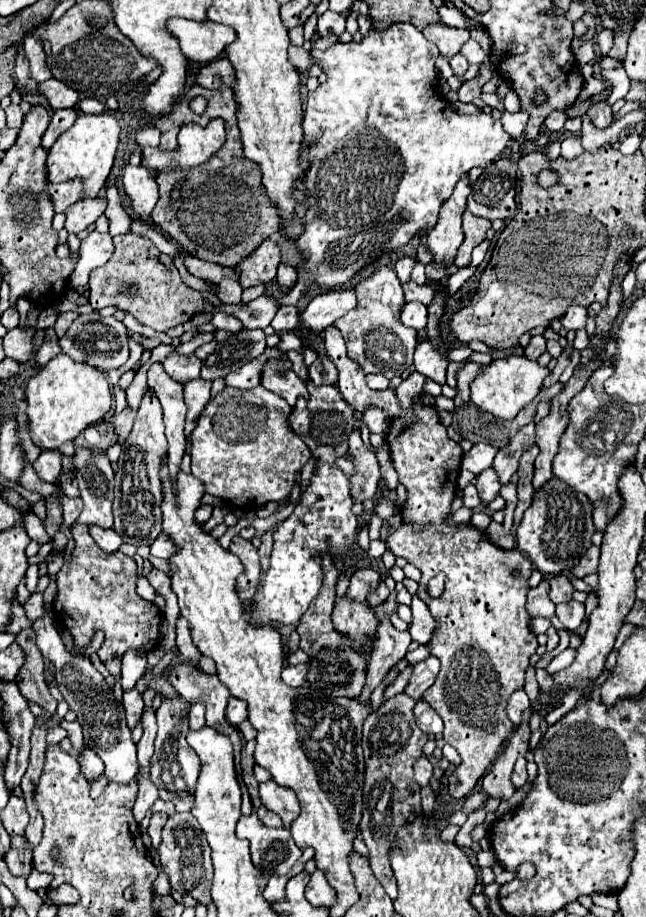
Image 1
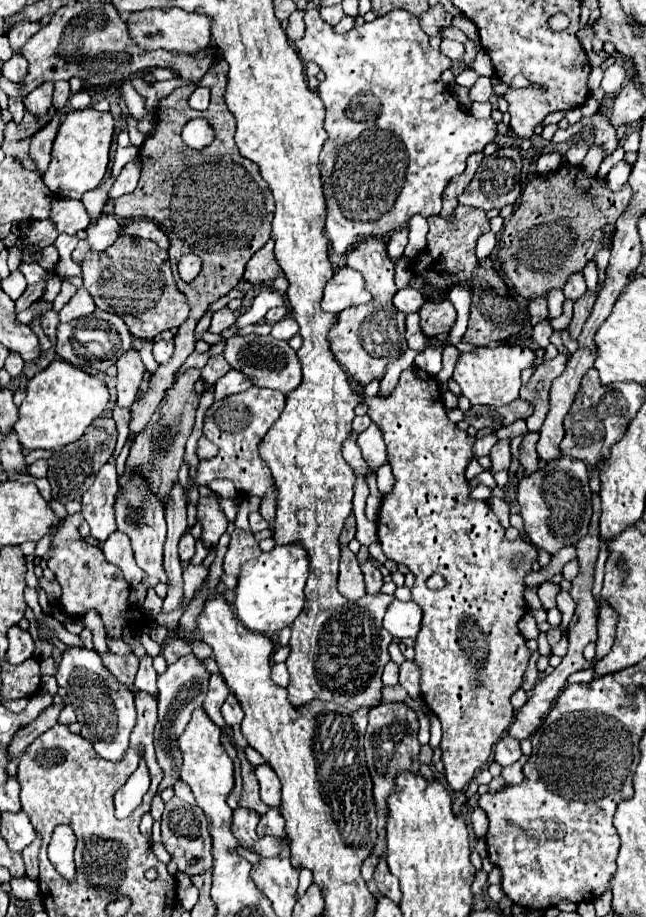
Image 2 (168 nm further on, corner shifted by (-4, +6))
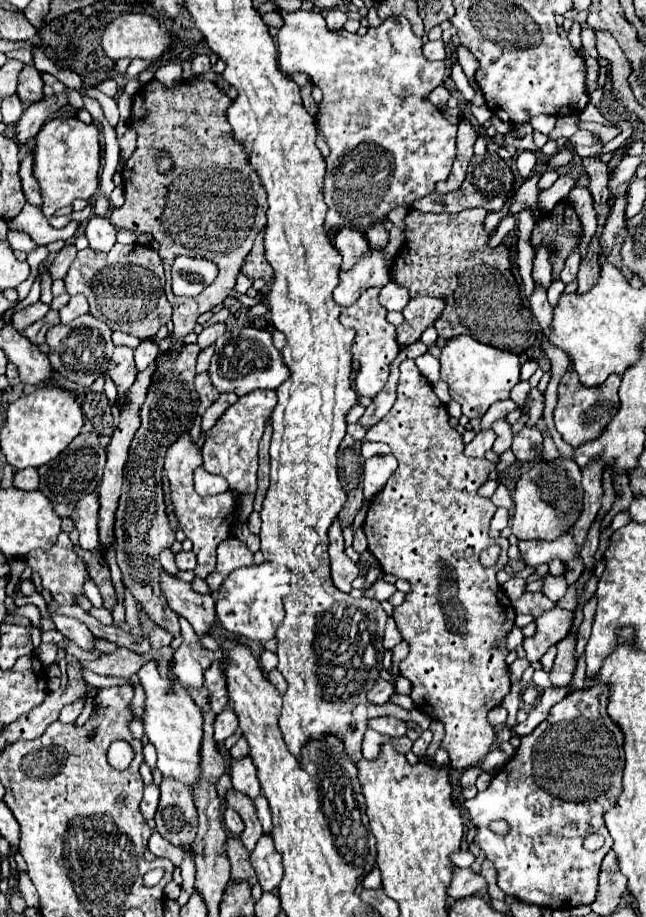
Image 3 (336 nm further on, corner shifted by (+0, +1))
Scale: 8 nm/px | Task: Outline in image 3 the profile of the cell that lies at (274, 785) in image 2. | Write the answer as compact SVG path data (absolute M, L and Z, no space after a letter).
M244 757L242 761L232 761L230 775L232 775L234 789L246 793L252 799L256 799L256 797L262 795L260 781L256 777L256 765L254 765L254 761L250 757Z

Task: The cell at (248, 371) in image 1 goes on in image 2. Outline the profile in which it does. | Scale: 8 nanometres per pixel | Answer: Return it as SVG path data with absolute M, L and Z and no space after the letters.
M230 370L226 376L222 376L222 380L218 380L216 388L214 388L214 400L222 400L226 396L232 396L232 394L238 394L238 392L244 392L250 388L250 382L246 380L246 376L242 376L240 372L234 372Z

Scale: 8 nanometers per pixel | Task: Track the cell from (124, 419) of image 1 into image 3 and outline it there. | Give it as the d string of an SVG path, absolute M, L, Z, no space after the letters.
M116 347L114 357L110 361L108 377L114 381L120 397L126 395L126 391L134 383L136 375L138 375L138 369L136 369L136 363L134 363L132 349L128 349L128 347Z

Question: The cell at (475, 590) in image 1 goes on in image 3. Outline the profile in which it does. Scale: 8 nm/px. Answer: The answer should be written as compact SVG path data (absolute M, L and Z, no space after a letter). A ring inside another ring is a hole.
M414 360L402 361L399 370L394 405L386 419L366 431L366 441L382 441L390 445L392 455L398 459L398 469L390 475L384 489L370 501L364 533L368 537L368 551L380 561L382 571L410 583L406 601L400 607L394 607L392 613L404 641L410 643L410 655L400 663L400 673L412 683L410 697L414 707L430 719L444 723L446 737L440 747L448 751L450 769L466 771L468 767L478 765L494 745L496 727L486 715L502 703L512 685L510 665L506 663L506 637L514 627L516 613L496 579L496 573L508 565L510 543L490 539L488 527L496 505L478 495L478 489L488 481L494 463L464 457L462 435L450 427L446 405L436 397L432 385L418 371ZM496 543L502 547L500 559L492 569L484 569L480 565L480 553Z

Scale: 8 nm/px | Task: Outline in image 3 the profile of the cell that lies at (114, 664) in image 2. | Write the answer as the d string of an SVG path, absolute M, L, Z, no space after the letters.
M50 615L50 619L54 621L56 629L66 635L66 639L74 641L74 643L76 643L78 647L82 647L84 651L92 651L92 649L94 649L96 637L90 633L90 629L88 629L84 623L80 623L78 619L62 617L62 615Z

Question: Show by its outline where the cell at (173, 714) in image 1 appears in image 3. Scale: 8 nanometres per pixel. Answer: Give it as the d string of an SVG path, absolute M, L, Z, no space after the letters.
M180 617L182 637L184 643L174 653L174 667L172 667L172 685L180 685L186 689L198 689L204 683L204 671L214 661L214 651L204 649L198 643L198 635L194 633L192 625Z

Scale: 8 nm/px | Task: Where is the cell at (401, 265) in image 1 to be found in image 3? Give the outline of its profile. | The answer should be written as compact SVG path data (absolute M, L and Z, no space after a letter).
M382 223L372 225L366 231L366 239L370 241L370 247L386 247L388 245L388 231L386 231L386 227Z

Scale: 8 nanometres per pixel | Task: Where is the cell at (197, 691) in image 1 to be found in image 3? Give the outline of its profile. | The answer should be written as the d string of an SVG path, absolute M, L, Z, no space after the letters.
M154 629L148 639L150 639L154 649L160 649L160 647L166 647L166 645L172 643L172 635L166 633L166 629Z

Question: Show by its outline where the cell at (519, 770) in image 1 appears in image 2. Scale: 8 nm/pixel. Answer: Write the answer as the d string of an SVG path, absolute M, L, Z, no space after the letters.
M504 734L502 740L498 740L498 744L496 744L496 748L494 748L494 760L496 760L498 764L502 764L502 766L510 766L510 764L514 764L520 756L522 756L522 752L520 752L518 740L514 740L512 736Z

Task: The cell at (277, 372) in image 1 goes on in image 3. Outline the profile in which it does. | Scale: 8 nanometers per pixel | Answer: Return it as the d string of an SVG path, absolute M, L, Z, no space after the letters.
M246 327L240 331L226 331L218 337L214 347L216 351L210 363L210 379L220 393L232 391L242 397L256 389L278 389L278 385L290 377L290 371L282 361L282 353L274 347L272 333L268 329Z

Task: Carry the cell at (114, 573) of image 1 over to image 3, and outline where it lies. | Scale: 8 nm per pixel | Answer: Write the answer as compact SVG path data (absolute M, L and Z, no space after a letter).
M60 533L58 535L58 541L54 543L52 549L44 551L44 549L34 549L26 555L26 561L28 565L40 573L42 577L42 587L46 591L52 593L52 597L60 603L60 605L78 605L78 597L82 597L82 585L86 583L86 577L88 575L88 567L84 563L84 559L80 555L74 553L74 545L68 537L68 533Z

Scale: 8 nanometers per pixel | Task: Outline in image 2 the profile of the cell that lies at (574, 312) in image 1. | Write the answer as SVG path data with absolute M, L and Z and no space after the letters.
M582 272L572 274L572 276L566 280L566 284L564 284L562 292L564 292L564 296L566 296L566 298L570 298L570 300L580 298L580 296L586 292L586 282L584 282Z

